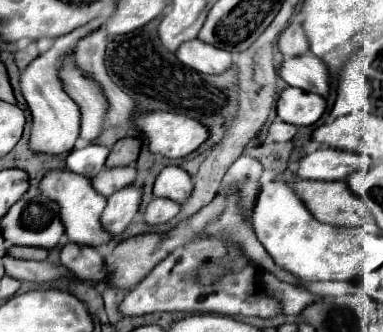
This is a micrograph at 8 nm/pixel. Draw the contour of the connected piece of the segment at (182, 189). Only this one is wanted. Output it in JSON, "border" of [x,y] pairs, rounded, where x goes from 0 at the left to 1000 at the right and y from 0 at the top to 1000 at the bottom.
{"border":[[[428,503],[402,551],[402,593],[433,593],[475,611],[501,569],[501,539],[475,503]]]}

